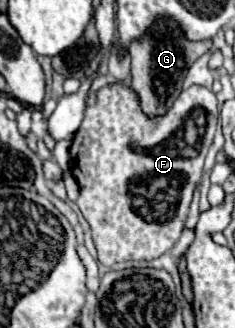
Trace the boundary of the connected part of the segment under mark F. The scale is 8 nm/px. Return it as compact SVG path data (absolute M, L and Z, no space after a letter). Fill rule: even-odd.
M110 84L98 92L96 104L86 108L86 116L72 140L70 170L80 184L76 204L92 228L98 260L104 266L126 260L148 262L174 246L182 234L194 186L200 182L204 158L216 134L218 116L216 94L202 86L182 90L174 106L154 120L142 114L138 98L128 84Z

